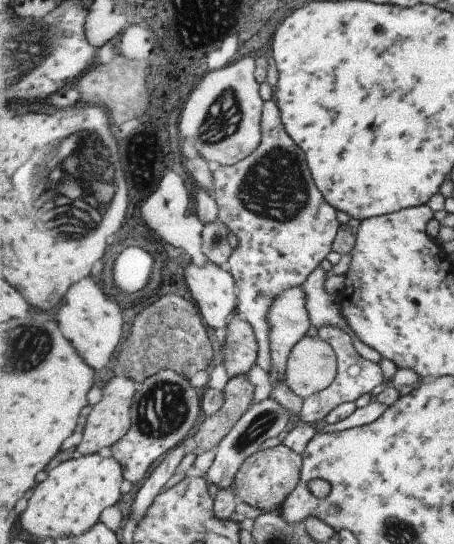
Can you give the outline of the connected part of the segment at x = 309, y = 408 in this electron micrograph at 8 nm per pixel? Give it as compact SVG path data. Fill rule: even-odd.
M327 324L319 328L318 333L325 341L328 341L336 351L338 357L338 374L335 381L327 387L327 389L304 399L299 419L305 424L319 423L319 421L325 420L331 411L347 402L357 403L357 408L366 406L370 402L369 393L385 381L381 365L365 359L365 357L359 353L358 348L355 347L353 342L353 336L346 329Z

